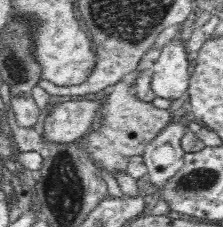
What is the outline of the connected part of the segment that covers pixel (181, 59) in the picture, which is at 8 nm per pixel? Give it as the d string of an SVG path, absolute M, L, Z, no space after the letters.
M180 37L171 40L162 50L159 58L154 62L150 88L162 99L178 99L189 87L190 63L186 54L186 42Z

